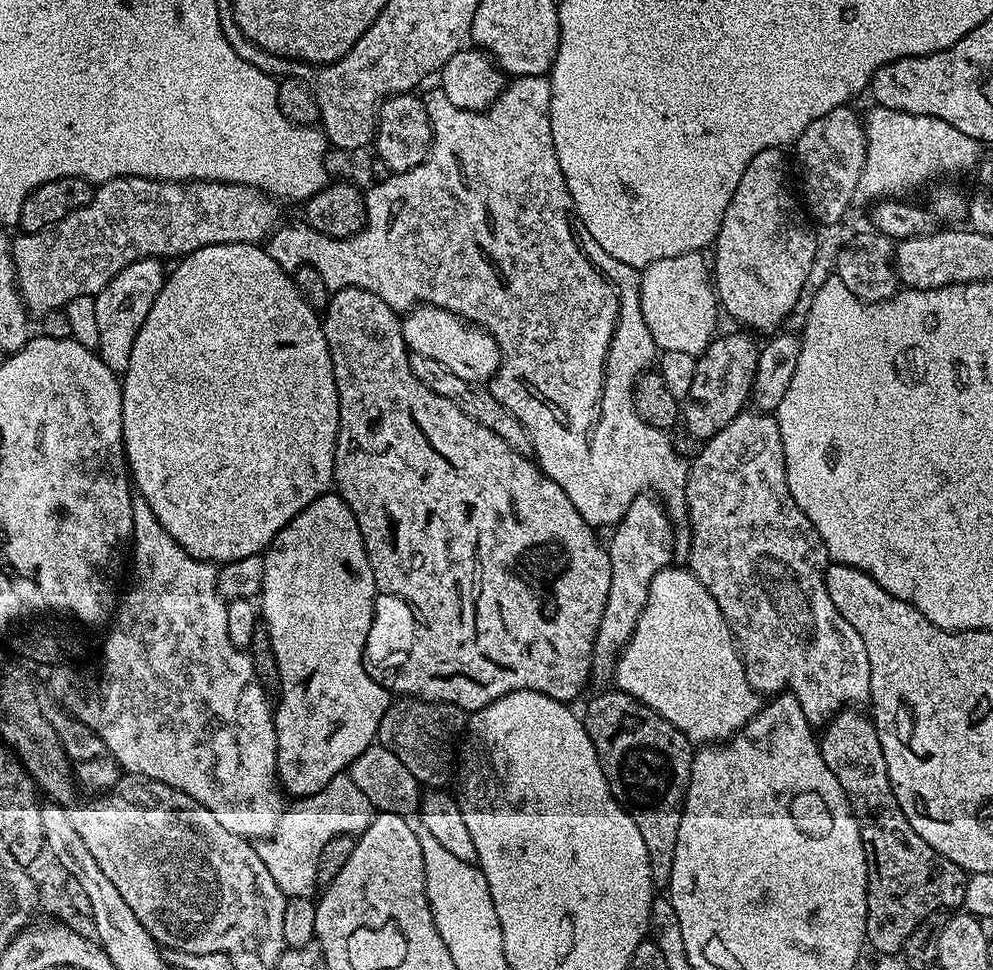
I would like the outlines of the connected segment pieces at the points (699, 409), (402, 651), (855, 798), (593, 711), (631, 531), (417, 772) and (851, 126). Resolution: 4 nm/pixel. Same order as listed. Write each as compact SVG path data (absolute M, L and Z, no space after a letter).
M744 330L732 332L729 336L717 335L705 352L696 357L694 382L690 394L682 401L682 428L697 442L708 440L718 430L730 426L737 414L745 411L752 394L754 374L758 370L760 348Z
M377 591L370 634L364 643L362 670L366 670L376 687L386 690L389 694L397 693L397 680L403 675L406 662L412 656L416 644L421 644L419 627L422 626L422 621L419 617L420 612L417 612L415 605L411 605L411 601Z
M845 710L836 713L827 724L823 725L818 739L822 758L826 758L826 766L834 770L834 778L842 782L842 790L860 822L862 846L866 850L868 863L868 897L866 906L866 937L870 948L876 952L899 953L904 947L906 938L914 934L914 930L932 912L956 910L963 905L966 898L966 886L969 873L965 872L950 858L938 854L934 846L922 842L918 834L914 834L914 826L906 822L906 814L902 814L902 806L898 806L898 798L892 789L890 774L886 770L886 758L882 754L882 746L878 742L876 726L867 715L860 710Z
M619 690L604 692L596 696L582 712L584 729L590 734L590 742L594 742L594 750L600 759L602 774L606 774L606 782L610 786L610 794L624 807L626 814L634 818L634 826L642 834L642 842L646 842L646 850L650 858L650 874L656 886L667 886L674 866L674 846L678 842L678 822L682 822L684 799L688 793L688 781L692 779L693 745L666 718L662 718L646 705L638 703L633 696Z
M646 491L630 502L630 510L626 510L619 524L611 529L612 537L606 540L610 558L610 594L606 594L606 606L592 646L592 676L595 679L613 679L620 654L630 642L638 618L648 601L654 574L673 563L672 546L676 536L672 533L672 527L674 521L660 497Z
M401 695L396 699L389 703L386 714L382 714L376 740L402 761L402 766L414 774L421 786L432 790L443 789L447 785L444 783L453 779L458 745L466 731L464 709L453 704L443 704L440 700L422 700L415 696Z
M852 106L835 108L830 114L822 114L802 134L794 145L796 160L800 163L800 184L804 187L802 204L807 215L820 224L836 224L844 216L844 211L858 196L860 175L864 169L868 153L868 139L864 133L862 116Z

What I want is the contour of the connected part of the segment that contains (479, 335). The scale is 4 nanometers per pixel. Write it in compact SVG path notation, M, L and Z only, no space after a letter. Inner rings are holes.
M433 304L419 305L407 313L402 320L402 334L408 343L409 353L426 354L426 358L442 362L450 374L458 374L458 378L473 386L491 381L500 365L500 351L487 328L481 328L455 312L447 312Z

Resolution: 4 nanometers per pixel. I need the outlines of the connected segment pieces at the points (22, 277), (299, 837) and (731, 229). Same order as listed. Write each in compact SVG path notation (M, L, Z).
M119 176L99 185L90 202L74 214L62 218L41 232L24 232L12 240L12 261L16 286L29 317L39 318L63 309L79 296L95 297L111 282L114 274L126 270L130 262L147 256L183 258L189 252L211 244L260 244L276 231L281 219L277 201L257 188L245 184L227 184L217 180L151 180L141 176Z
M346 774L330 778L318 794L299 797L284 809L275 832L255 841L258 858L266 862L266 870L288 898L308 898L317 891L318 856L326 842L344 833L356 834L370 826L374 809L370 798L354 786Z
M767 148L766 150L756 152L754 158L752 158L747 164L746 170L743 171L741 181L738 182L738 186L735 187L734 195L730 200L730 205L727 206L726 213L723 215L723 220L717 227L716 238L712 248L712 250L715 250L714 262L712 261L712 282L721 309L723 311L725 309L734 319L742 323L739 325L742 325L751 331L756 330L758 332L768 332L764 334L770 334L777 331L782 326L780 324L795 308L802 294L802 290L805 288L806 282L812 272L816 252L818 250L816 246L816 238L811 230L806 226L806 222L808 223L807 217L805 216L803 209L800 207L797 197L795 200L792 194L784 154L785 153L779 148Z

